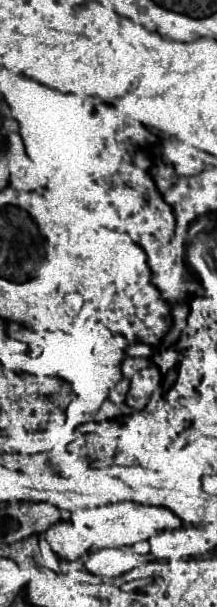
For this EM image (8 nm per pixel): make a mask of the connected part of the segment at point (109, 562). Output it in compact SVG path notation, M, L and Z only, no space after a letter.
M97 549L89 555L85 567L89 573L99 575L103 579L111 579L111 577L119 577L127 571L131 571L133 567L139 565L139 559L133 551L129 549Z

